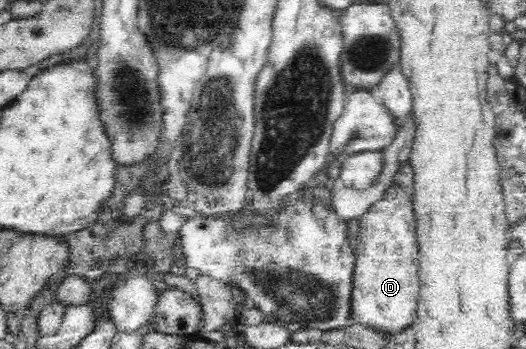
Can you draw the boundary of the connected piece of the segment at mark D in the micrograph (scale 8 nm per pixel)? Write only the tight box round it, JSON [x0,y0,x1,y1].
[351,184,420,332]

